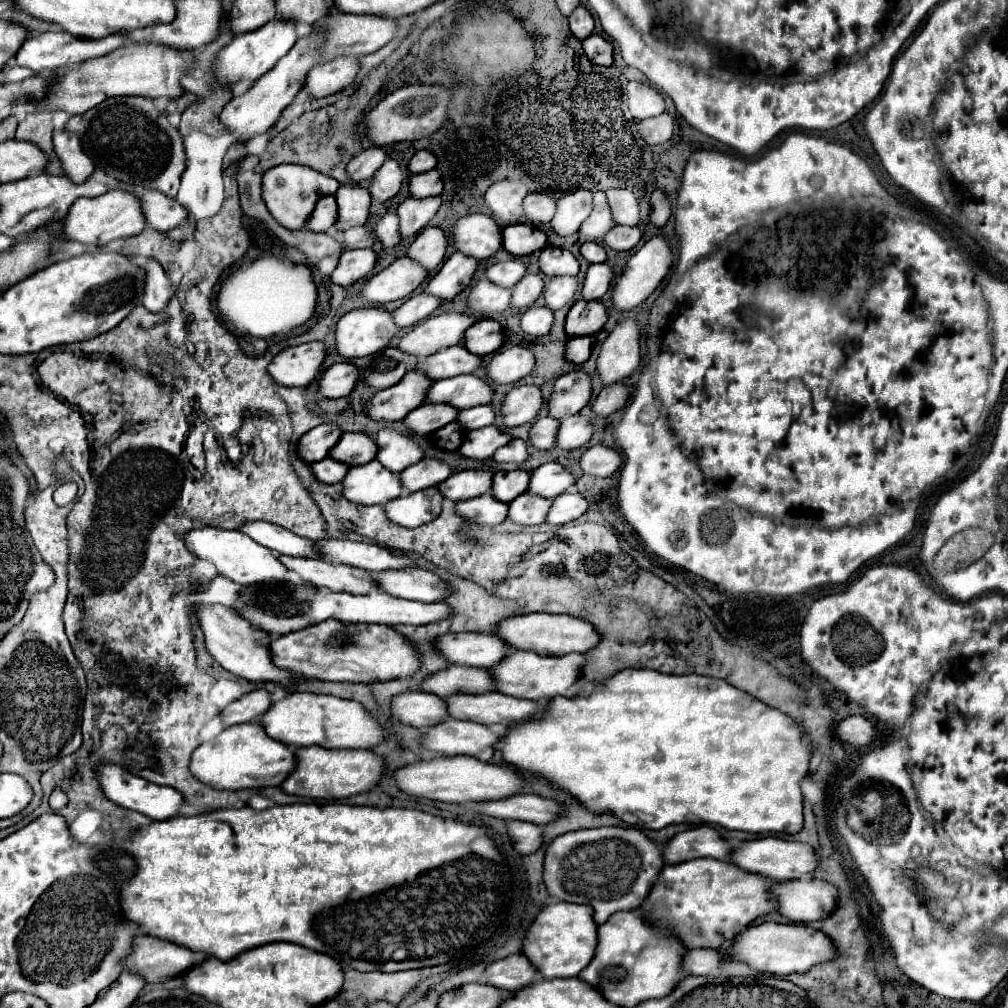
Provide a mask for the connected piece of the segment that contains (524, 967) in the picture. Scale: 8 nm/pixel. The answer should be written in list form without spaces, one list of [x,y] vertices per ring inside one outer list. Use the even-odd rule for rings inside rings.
[[[519,953],[519,955],[509,955],[505,959],[493,961],[485,969],[485,977],[487,977],[487,985],[493,985],[503,991],[515,991],[539,979],[539,973],[529,963],[529,959]]]

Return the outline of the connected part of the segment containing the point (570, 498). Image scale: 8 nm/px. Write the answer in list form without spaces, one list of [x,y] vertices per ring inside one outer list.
[[[575,491],[561,493],[553,499],[553,505],[545,517],[545,523],[561,527],[565,523],[579,519],[587,511],[587,507],[589,507],[589,501],[583,495],[579,495]]]

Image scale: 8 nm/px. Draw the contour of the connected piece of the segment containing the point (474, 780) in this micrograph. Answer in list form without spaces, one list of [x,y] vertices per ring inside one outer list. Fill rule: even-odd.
[[[455,755],[455,757],[443,757],[443,759],[429,759],[429,761],[417,761],[413,765],[399,767],[393,773],[395,785],[415,797],[435,799],[435,801],[447,801],[447,803],[481,803],[487,799],[501,799],[507,795],[515,795],[523,789],[523,779],[503,765],[491,765],[483,763],[479,759],[471,759],[469,755]]]

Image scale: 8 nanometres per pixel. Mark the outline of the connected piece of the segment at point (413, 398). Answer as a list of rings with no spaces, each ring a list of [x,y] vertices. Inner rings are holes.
[[[411,371],[391,389],[373,393],[363,411],[373,421],[401,421],[409,411],[423,403],[423,393],[427,393],[429,385],[431,381],[423,373]]]

